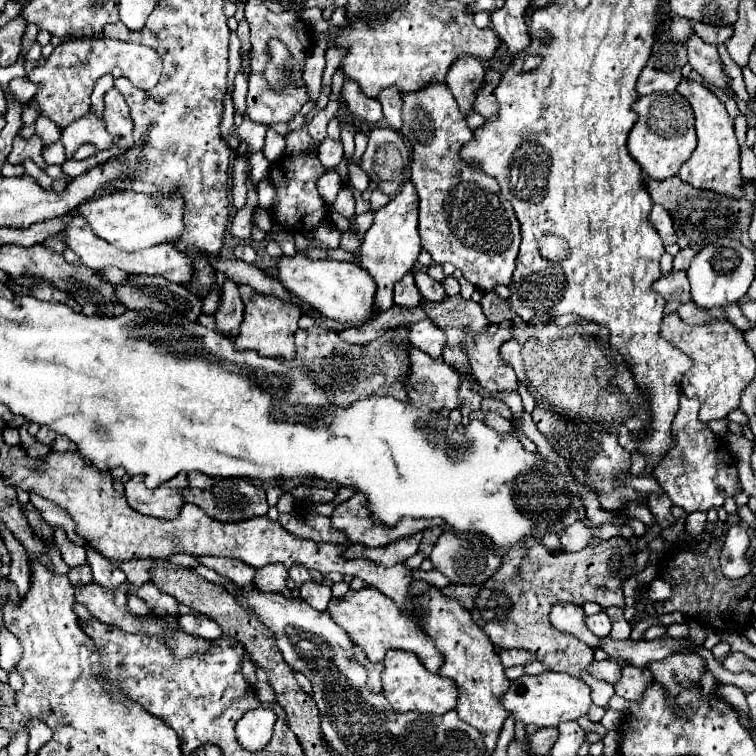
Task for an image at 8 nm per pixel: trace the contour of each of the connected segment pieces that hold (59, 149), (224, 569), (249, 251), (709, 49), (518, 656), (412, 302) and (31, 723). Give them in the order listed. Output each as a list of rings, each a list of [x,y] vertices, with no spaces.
[[[61,142],[47,144],[47,146],[43,148],[43,160],[45,160],[47,164],[59,164],[59,166],[61,166],[61,164],[67,160],[63,144],[61,144]]]
[[[201,556],[199,562],[211,570],[215,570],[217,574],[229,578],[231,582],[235,582],[237,586],[247,586],[253,584],[255,578],[255,570],[249,564],[243,564],[235,558],[217,558],[217,556]]]
[[[239,244],[237,248],[235,248],[235,258],[237,260],[243,260],[243,262],[247,262],[247,264],[253,264],[255,262],[255,250],[249,246],[249,244]]]
[[[691,34],[685,44],[687,44],[689,64],[693,66],[693,70],[697,70],[709,84],[727,92],[729,78],[723,72],[717,48],[711,44],[705,44],[697,34]]]
[[[501,650],[499,656],[501,656],[501,662],[503,662],[505,668],[507,666],[517,666],[517,664],[525,666],[527,662],[535,660],[535,656],[531,652],[525,652],[525,650]]]
[[[409,270],[401,280],[395,282],[395,304],[405,306],[405,308],[415,308],[421,304],[421,300],[423,298],[415,286],[413,272]]]
[[[34,718],[26,721],[26,727],[29,733],[28,751],[38,752],[51,739],[51,729],[44,722]]]

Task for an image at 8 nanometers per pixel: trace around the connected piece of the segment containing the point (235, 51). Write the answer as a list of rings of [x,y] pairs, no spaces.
[[[233,32],[231,34],[231,46],[229,46],[229,88],[233,86],[235,72],[241,68],[241,54],[239,54],[239,38]]]

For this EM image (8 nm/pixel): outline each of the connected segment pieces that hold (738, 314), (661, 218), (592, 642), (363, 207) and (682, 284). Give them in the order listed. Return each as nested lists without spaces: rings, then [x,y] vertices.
[[[731,304],[731,308],[723,308],[723,310],[725,310],[725,314],[727,314],[727,320],[729,320],[737,330],[747,332],[747,330],[753,330],[753,328],[755,328],[755,324],[751,324],[751,322],[743,316],[743,312],[739,310],[737,304]]]
[[[653,206],[651,214],[649,214],[649,222],[657,230],[657,234],[663,238],[663,244],[675,244],[677,242],[677,236],[675,236],[675,230],[673,230],[673,222],[667,216],[665,208]]]
[[[567,602],[555,604],[551,610],[551,624],[567,634],[573,634],[582,642],[591,647],[599,646],[599,638],[583,624],[583,608],[581,606],[573,606]]]
[[[349,180],[344,181],[345,185],[350,187],[353,191],[354,198],[356,200],[356,206],[355,206],[355,216],[358,216],[359,214],[362,214],[363,212],[370,210],[370,202],[368,200],[364,200],[361,197],[361,192],[358,190],[355,190],[353,186],[351,186]]]
[[[671,270],[667,276],[661,276],[653,284],[653,290],[667,300],[667,312],[677,312],[677,308],[689,300],[687,276],[683,270]]]

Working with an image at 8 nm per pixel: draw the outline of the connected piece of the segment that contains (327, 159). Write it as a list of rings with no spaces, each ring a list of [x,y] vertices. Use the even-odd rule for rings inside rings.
[[[326,137],[318,146],[317,157],[326,168],[335,169],[343,159],[343,145],[340,141],[335,141]]]

